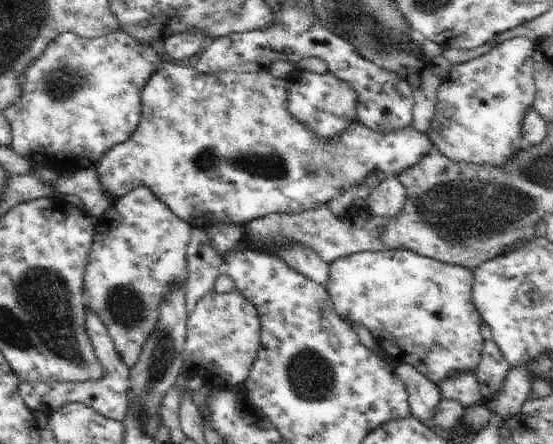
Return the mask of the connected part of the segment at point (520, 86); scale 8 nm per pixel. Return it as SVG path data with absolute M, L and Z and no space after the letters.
M515 37L489 52L456 64L439 85L438 103L427 136L441 154L457 162L506 167L510 160L527 149L524 118L534 106L537 94L533 51L536 41Z

